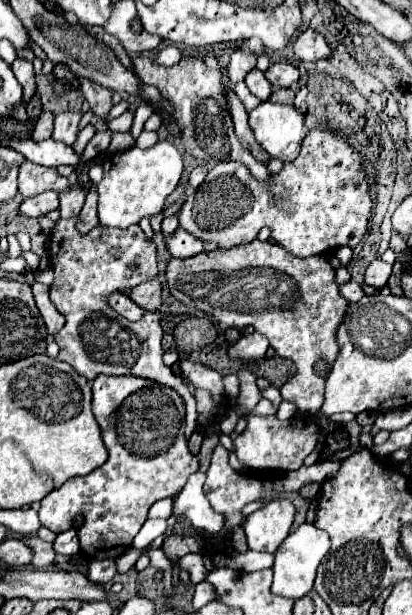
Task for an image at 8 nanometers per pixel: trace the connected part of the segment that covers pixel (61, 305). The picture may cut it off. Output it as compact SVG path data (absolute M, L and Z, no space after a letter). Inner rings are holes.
M60 218L50 238L50 258L54 270L50 300L66 318L64 328L54 334L54 340L60 346L58 360L68 362L88 380L94 380L98 374L136 376L176 390L186 406L184 438L188 440L196 430L196 400L182 378L162 362L164 348L160 322L150 324L158 328L144 328L144 322L128 322L126 318L116 316L106 304L106 296L110 292L134 288L140 282L156 278L158 270L154 242L146 240L140 226L132 226L128 230L96 226L82 236L76 230L76 218ZM130 264L136 264L136 268L130 268Z

